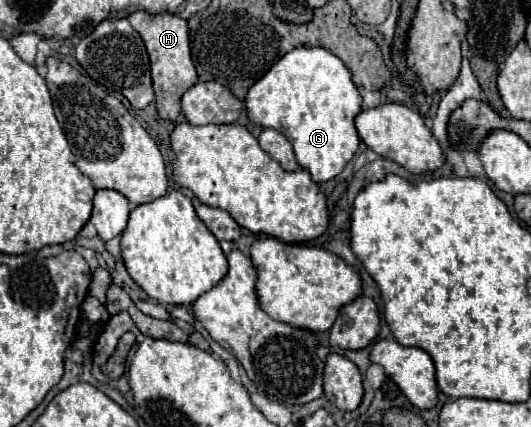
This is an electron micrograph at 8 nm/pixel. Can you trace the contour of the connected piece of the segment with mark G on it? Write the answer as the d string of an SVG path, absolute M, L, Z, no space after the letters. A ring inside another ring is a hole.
M295 48L287 52L263 78L249 88L245 96L245 110L253 124L261 128L275 128L287 136L287 140L293 144L299 166L305 168L317 184L335 178L353 158L361 142L353 124L353 118L361 112L361 96L347 66L325 48Z

